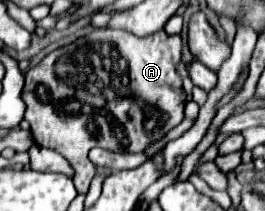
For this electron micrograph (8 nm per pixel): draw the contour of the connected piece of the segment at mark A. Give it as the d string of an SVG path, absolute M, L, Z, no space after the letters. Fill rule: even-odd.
M104 27L104 29L94 29L92 33L88 33L84 37L78 37L70 45L58 47L56 51L46 55L36 67L26 71L26 85L24 85L24 91L22 91L22 99L26 103L24 119L30 123L30 131L34 135L34 141L40 147L54 149L54 151L58 151L60 155L64 155L68 159L68 163L74 169L74 185L76 185L76 190L79 194L86 194L88 192L91 181L95 176L95 172L91 172L91 162L88 157L88 151L92 147L104 147L104 149L110 149L110 151L140 153L140 151L144 151L146 145L150 145L152 141L162 139L172 127L176 127L184 119L184 99L186 99L186 95L184 95L184 89L182 89L182 77L176 71L176 63L180 59L182 59L182 39L180 39L180 35L166 35L164 31L158 31L158 33L148 35L148 37L136 37L136 35L118 31L118 29Z

